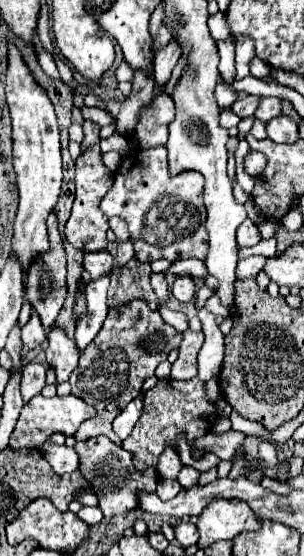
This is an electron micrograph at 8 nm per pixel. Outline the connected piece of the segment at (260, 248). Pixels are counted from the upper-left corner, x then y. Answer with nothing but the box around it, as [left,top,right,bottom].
[240,238,276,256]

